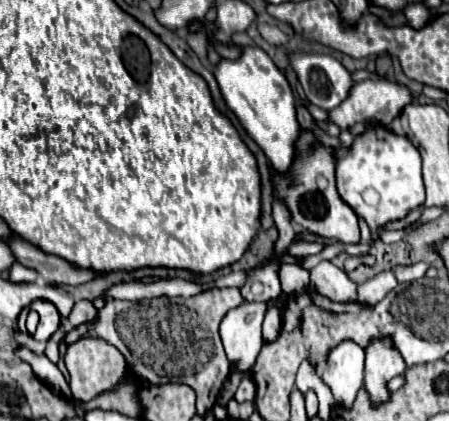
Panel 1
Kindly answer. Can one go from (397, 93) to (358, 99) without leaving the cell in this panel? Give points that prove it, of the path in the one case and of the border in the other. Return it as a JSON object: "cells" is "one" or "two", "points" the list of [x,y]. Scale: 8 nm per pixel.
{"cells":"one","points":[[377,89]]}

